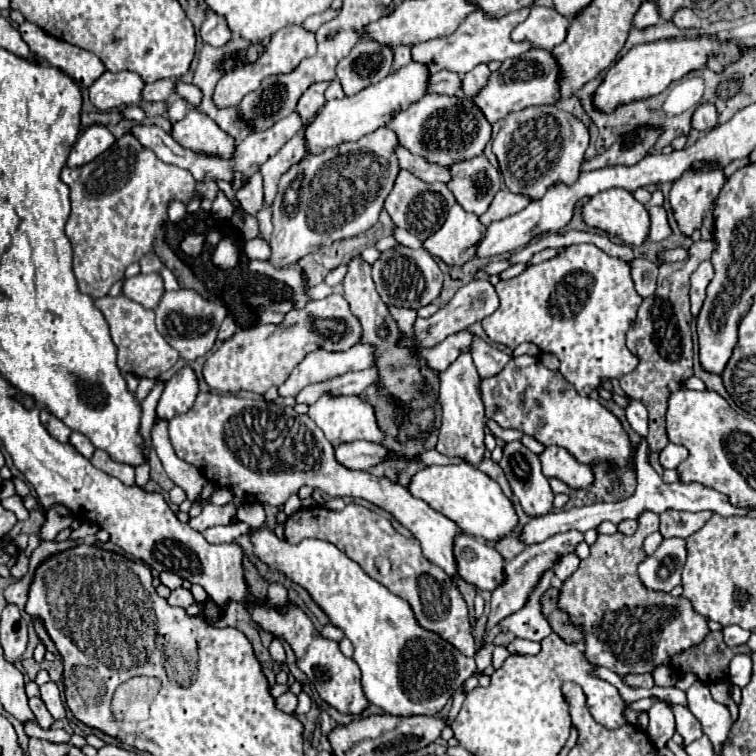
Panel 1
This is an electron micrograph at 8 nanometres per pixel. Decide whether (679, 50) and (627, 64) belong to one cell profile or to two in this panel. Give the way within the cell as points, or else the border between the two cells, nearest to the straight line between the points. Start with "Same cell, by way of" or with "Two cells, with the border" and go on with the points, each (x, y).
Same cell, by way of (634, 60)

